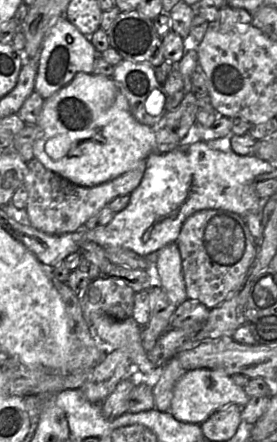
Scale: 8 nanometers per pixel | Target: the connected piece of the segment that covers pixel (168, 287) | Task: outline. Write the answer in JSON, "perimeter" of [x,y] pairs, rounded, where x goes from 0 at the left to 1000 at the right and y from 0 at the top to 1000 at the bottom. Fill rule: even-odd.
{"perimeter":[[[625,548],[563,570],[570,570],[570,581],[560,595],[560,613],[570,645],[643,692],[679,679],[646,559],[635,548]]]}

